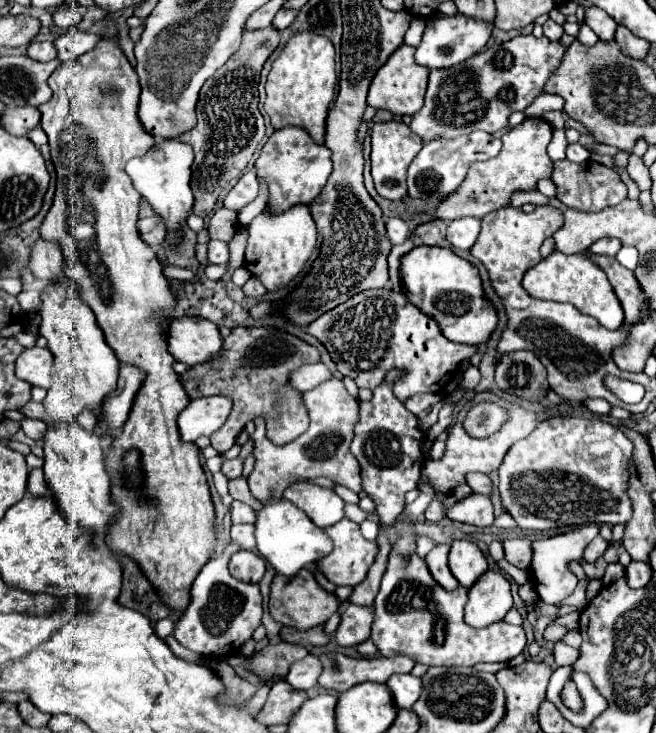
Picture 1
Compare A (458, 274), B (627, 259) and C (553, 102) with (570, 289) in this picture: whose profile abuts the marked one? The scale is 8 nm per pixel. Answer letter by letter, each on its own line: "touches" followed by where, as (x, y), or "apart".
A: apart
B: apart
C: apart

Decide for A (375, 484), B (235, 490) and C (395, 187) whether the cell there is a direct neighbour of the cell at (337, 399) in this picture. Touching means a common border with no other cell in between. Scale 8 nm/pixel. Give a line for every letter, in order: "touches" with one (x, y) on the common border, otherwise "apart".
A: touches (350, 450)
B: touches (251, 491)
C: apart

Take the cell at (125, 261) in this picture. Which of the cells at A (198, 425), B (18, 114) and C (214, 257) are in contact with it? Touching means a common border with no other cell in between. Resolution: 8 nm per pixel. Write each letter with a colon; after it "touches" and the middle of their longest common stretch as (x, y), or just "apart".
A: touches (177, 427)
B: touches (40, 115)
C: apart

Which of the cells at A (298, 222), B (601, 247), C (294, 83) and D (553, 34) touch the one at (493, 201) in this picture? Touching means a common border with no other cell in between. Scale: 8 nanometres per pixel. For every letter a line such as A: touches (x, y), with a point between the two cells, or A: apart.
A: apart
B: apart
C: apart
D: apart

